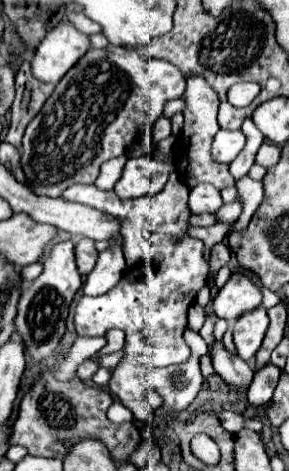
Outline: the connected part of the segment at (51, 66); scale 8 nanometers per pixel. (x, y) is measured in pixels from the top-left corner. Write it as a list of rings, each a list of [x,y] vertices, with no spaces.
[[[61,22],[57,28],[51,28],[37,46],[31,60],[31,72],[43,82],[57,84],[89,48],[91,40],[87,34],[79,32],[71,22]]]

